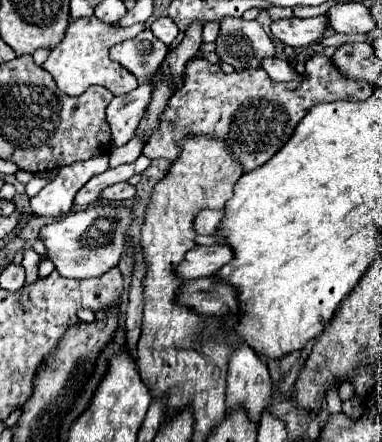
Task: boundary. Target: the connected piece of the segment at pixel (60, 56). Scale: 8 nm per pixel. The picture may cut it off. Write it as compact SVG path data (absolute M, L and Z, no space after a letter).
M95 16L77 18L67 26L63 42L49 54L43 68L53 76L59 90L69 94L69 96L83 94L93 84L105 86L115 96L127 94L127 92L135 90L139 84L137 84L135 76L131 76L131 72L127 72L121 64L115 64L115 62L109 60L109 48L113 44L119 44L119 42L127 40L127 38L135 38L143 30L145 30L145 24L133 24L133 26L123 28L123 26L113 26L113 24L99 22Z

